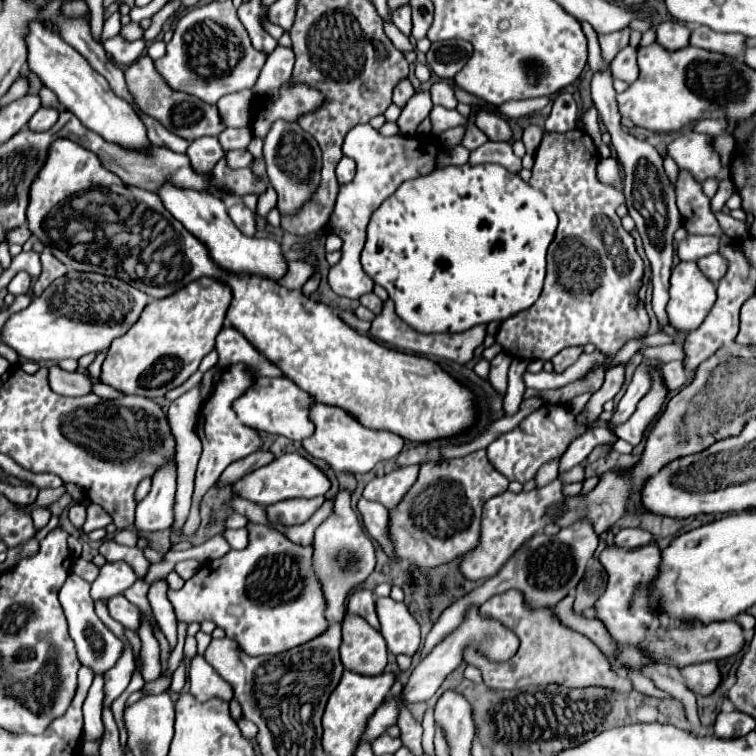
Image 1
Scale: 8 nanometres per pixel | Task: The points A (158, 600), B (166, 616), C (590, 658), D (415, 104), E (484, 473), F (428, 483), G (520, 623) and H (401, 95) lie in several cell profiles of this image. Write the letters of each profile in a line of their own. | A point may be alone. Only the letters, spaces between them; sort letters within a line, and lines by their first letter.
A B
C G
D
E F
H

